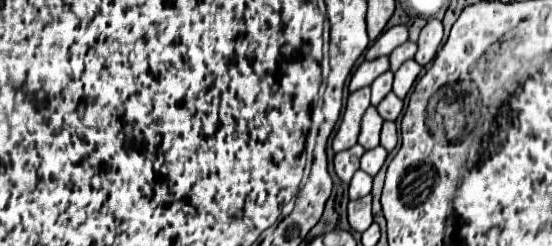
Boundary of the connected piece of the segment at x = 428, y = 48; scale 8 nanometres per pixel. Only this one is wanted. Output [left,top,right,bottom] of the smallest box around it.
[414,20,444,66]

